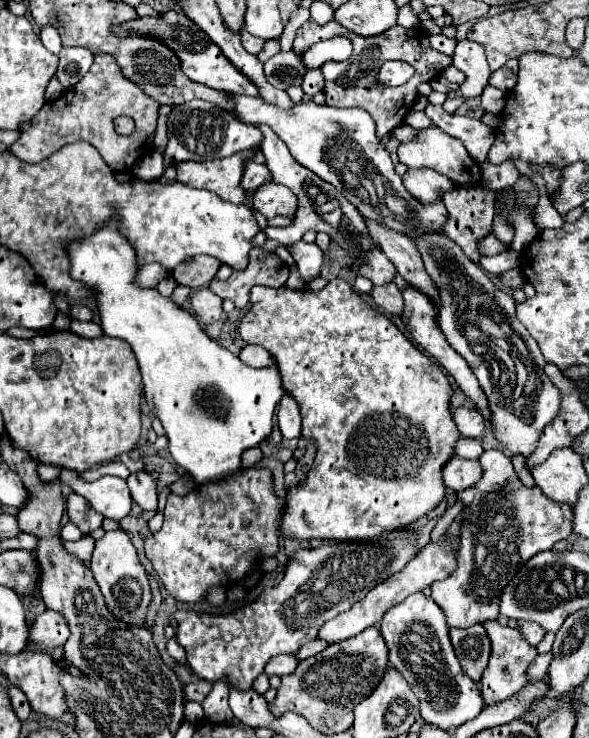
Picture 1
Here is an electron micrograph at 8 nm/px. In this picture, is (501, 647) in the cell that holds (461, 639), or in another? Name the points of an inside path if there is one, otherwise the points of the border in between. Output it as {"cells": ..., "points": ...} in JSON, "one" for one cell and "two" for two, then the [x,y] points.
{"cells":"two","points":[[479,683],[482,674],[488,667],[489,659],[491,656],[491,640],[490,637],[487,635],[487,630],[484,623]]}

